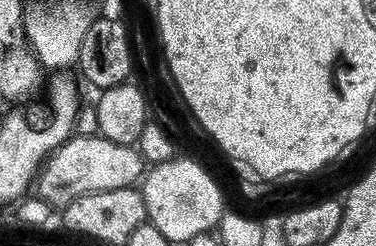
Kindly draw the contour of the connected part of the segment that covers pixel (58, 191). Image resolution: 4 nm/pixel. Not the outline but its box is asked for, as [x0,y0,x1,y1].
[34,134,145,208]

